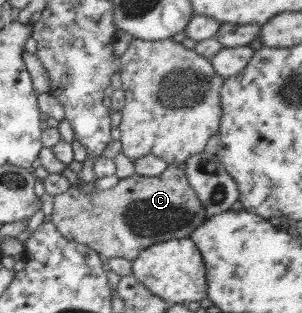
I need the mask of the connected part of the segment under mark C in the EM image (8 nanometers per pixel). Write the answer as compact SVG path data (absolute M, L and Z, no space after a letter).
M184 163L169 164L165 171L156 177L134 174L119 179L117 185L103 191L97 189L83 193L80 186L71 186L67 191L54 196L53 211L50 215L50 222L55 224L65 239L89 246L102 259L124 257L129 261L135 259L141 250L150 245L172 239L189 238L190 233L209 218L206 217L206 209L201 205L195 190L189 185Z

